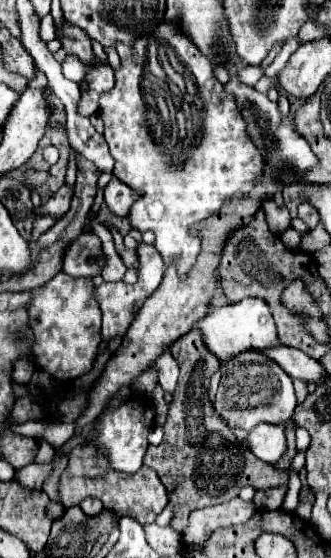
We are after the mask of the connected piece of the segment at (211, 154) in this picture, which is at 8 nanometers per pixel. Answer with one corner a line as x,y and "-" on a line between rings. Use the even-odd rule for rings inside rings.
174,22
160,24
152,38
146,36
134,46
116,46
122,68
116,72
116,86
100,98
98,114
104,120
104,138
116,160
114,176
130,188
142,190
142,196
130,208
130,226
140,232
154,232
154,248
162,254
164,264
170,266
170,262
174,262
178,278
186,280
202,248
200,236
192,234
190,228
214,216
234,194
248,194
262,176
264,162
258,158
250,138
246,138
246,126
242,126
242,118
238,118
234,98
230,98
222,90
222,84
214,78
212,62
200,54
192,42
186,42
178,30
174,30
-
152,38
166,42
178,52
182,64
186,64
186,70
194,74
198,94
202,94
202,100
206,102
206,118
202,118
202,142
198,142
198,150
190,150
180,164
166,162
166,158
154,150
154,142
150,142
150,130
146,130
146,104
142,102
140,84
142,70
146,68
146,48

